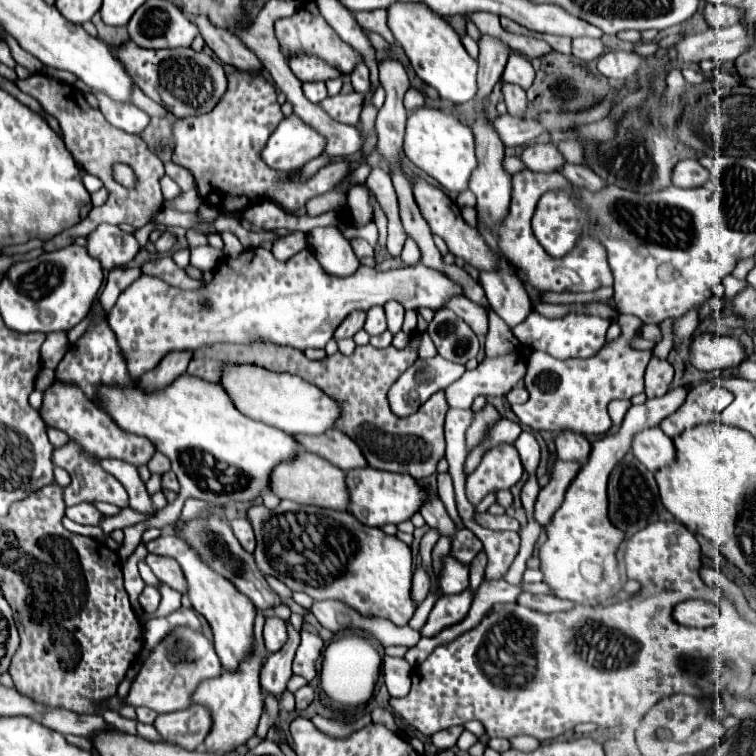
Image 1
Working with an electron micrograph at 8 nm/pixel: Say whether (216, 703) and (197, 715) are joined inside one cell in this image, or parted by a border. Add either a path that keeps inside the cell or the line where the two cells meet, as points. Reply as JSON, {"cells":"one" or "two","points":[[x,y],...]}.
{"cells":"two","points":[[193,703],[198,703],[202,706],[205,706],[210,711],[212,717],[212,727],[210,733],[206,736],[206,739],[204,740],[203,748]]}

